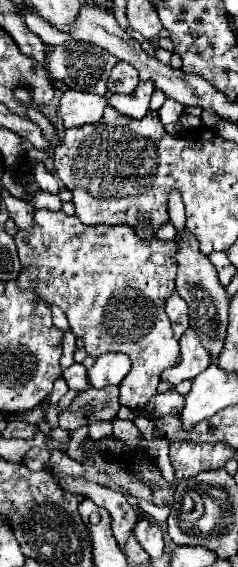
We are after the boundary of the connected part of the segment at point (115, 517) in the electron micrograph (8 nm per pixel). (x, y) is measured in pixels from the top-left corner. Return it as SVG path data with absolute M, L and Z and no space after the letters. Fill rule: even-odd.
M88 468L86 471L87 474L84 478L79 478L79 480L75 480L75 478L61 478L59 482L61 482L61 486L65 490L69 490L73 494L89 496L97 506L103 506L109 512L113 536L119 542L119 546L123 548L125 540L127 540L127 536L129 536L129 532L131 532L131 528L133 528L133 524L135 524L135 520L139 516L133 510L133 506L129 504L129 500L127 500L125 494L99 484L97 479L100 477L100 474L94 471L94 468L92 474Z

